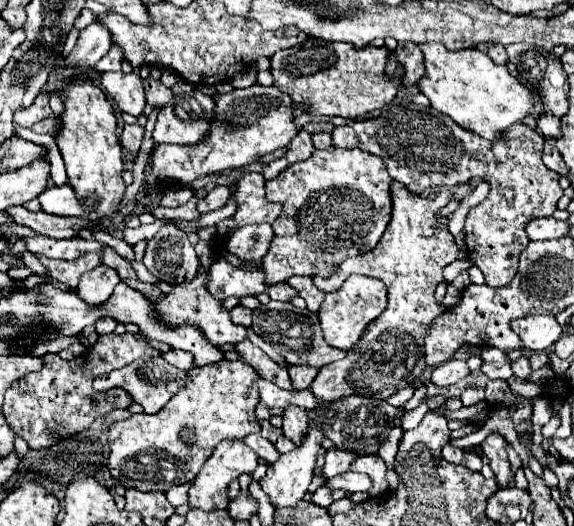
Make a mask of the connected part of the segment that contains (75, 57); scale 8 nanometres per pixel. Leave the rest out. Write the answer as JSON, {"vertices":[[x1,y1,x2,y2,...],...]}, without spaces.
{"vertices":[[91,23,79,33,75,49,63,59,63,67,89,69,111,49,111,33,101,23]]}

